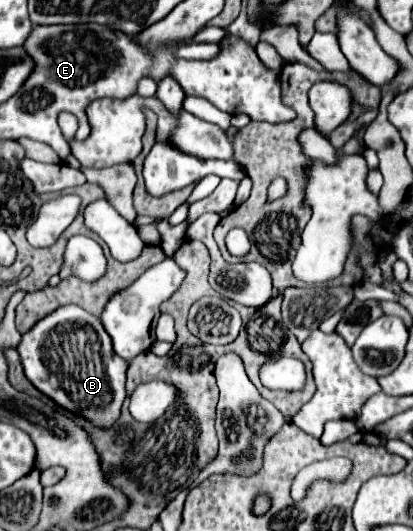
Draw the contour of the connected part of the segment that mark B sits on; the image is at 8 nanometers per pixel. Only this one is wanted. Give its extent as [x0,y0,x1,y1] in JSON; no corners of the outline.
[16,304,128,430]

